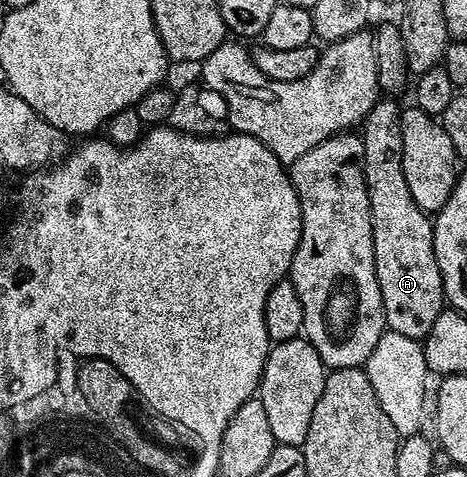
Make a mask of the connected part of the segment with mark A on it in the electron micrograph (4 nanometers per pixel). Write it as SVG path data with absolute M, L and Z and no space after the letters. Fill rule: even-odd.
M380 99L369 111L361 126L361 136L365 147L363 174L369 191L371 226L373 227L373 247L375 248L375 270L381 287L383 320L386 328L409 339L419 341L430 337L433 323L439 321L445 312L443 280L437 267L437 255L433 251L433 221L428 213L413 200L409 183L405 183L405 167L401 167L401 115L403 109L395 99Z

